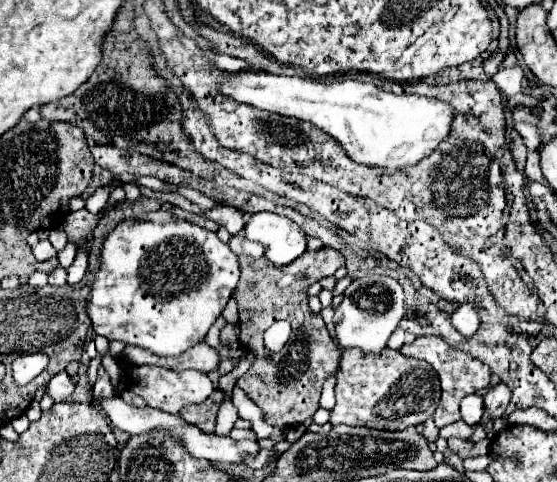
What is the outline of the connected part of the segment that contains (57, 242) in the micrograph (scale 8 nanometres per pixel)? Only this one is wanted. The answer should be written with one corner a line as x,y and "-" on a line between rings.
52,228
50,230
50,238
48,238
50,242
52,242
52,246
60,252
60,250
64,250
64,246
68,244
68,238
66,238
66,234
60,230
60,228

